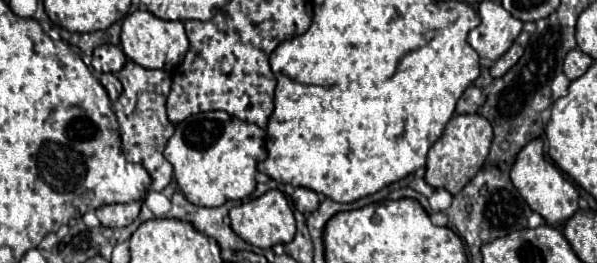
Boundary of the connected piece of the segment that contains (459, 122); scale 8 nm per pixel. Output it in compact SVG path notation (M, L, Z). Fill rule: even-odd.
M479 114L453 116L445 126L443 136L429 150L425 182L433 188L443 188L443 190L451 192L453 196L459 194L463 190L463 186L481 170L481 166L489 154L491 140L493 140L493 128L483 116L479 116Z

